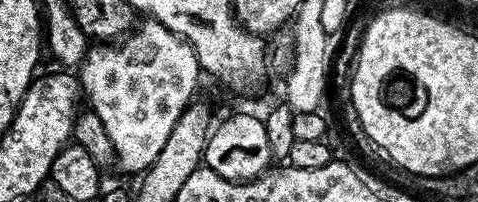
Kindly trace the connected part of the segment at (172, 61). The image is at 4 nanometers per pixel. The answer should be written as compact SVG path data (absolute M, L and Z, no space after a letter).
M151 19L137 24L119 43L96 43L78 67L87 104L102 119L116 152L114 161L128 173L143 174L162 155L174 123L193 100L202 70L189 41Z

